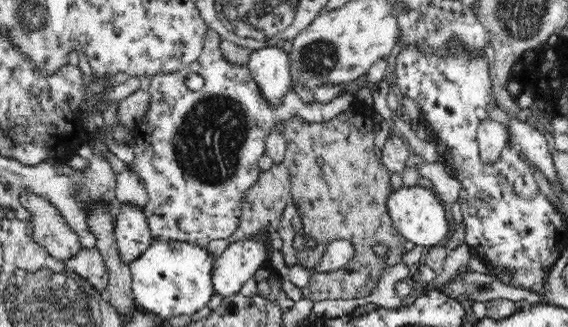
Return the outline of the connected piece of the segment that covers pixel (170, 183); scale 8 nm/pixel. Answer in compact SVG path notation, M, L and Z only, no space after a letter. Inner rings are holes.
M209 29L204 39L202 52L195 63L189 64L187 67L181 68L176 72L153 76L149 89L147 90L150 95L150 104L145 117L135 128L135 142L132 144L134 148L134 161L127 169L137 172L146 185L148 202L146 203L145 216L147 217L147 222L154 241L174 240L175 242L188 242L193 246L204 249L212 241L228 240L228 238L232 237L232 234L236 232L238 226L240 226L240 218L242 218L241 202L243 201L243 198L246 196L248 190L258 182L258 177L260 176L260 173L263 172L259 167L259 158L265 154L265 140L274 130L274 124L276 124L276 122L282 122L282 120L286 122L290 116L300 116L300 118L304 119L307 123L324 122L325 120L330 120L331 118L338 116L338 114L344 112L344 110L351 109L352 102L356 101L355 93L347 92L324 104L319 103L316 100L304 102L298 97L298 94L294 93L292 90L287 92L287 95L283 98L283 103L279 107L270 107L264 100L264 97L260 94L258 85L254 82L249 68L246 65L238 66L230 64L228 60L224 59L224 55L222 55L222 51L220 51L221 39L221 36L216 31ZM190 72L200 74L200 76L204 78L204 84L200 90L190 90L190 88L186 86L186 76L188 76Z

